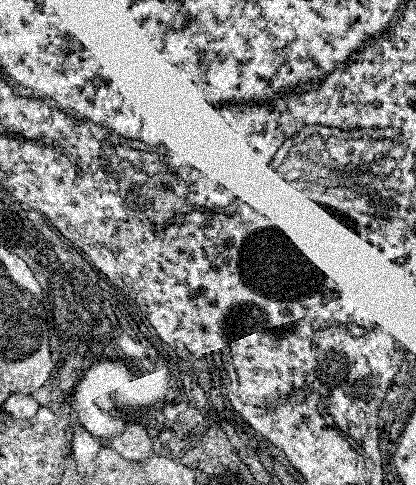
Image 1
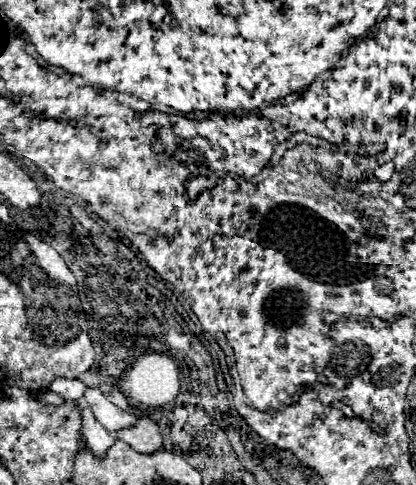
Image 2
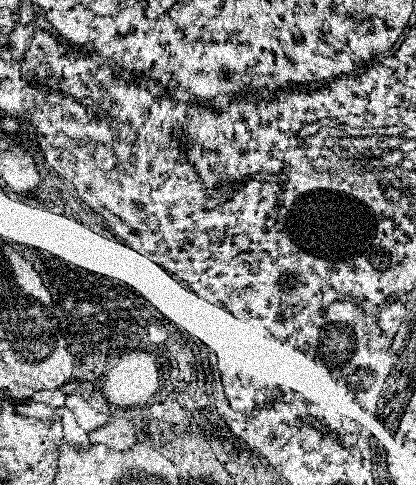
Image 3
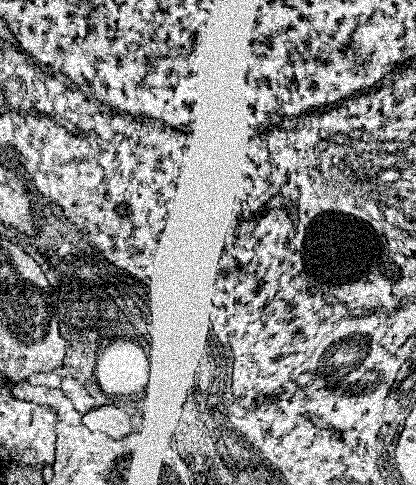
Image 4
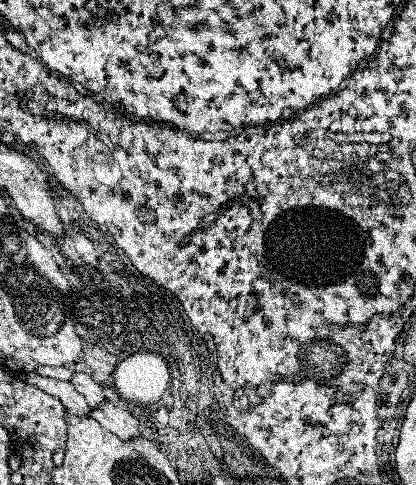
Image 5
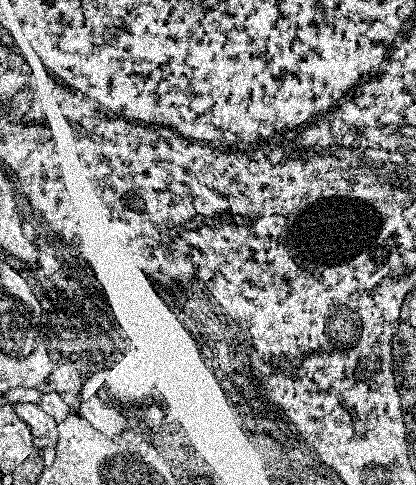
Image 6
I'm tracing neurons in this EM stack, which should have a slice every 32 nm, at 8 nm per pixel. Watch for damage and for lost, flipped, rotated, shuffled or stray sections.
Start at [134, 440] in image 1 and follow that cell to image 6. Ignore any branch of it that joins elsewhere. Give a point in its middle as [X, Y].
[106, 420]

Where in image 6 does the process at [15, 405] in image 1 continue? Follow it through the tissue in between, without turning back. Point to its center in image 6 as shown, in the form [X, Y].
[17, 395]

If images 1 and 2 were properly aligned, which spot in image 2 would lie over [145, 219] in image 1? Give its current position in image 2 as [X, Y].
[178, 186]

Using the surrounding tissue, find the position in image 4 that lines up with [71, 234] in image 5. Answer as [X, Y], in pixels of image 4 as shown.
[52, 239]

